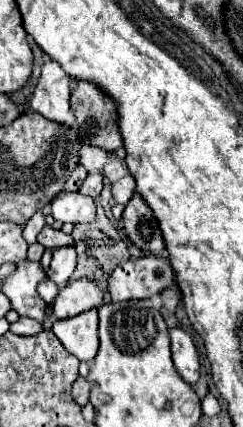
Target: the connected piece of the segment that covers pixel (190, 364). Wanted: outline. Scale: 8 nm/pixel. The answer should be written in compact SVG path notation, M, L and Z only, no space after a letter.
M169 329L171 335L171 353L177 373L185 379L185 383L195 385L199 379L199 353L191 341L191 337L183 329Z

